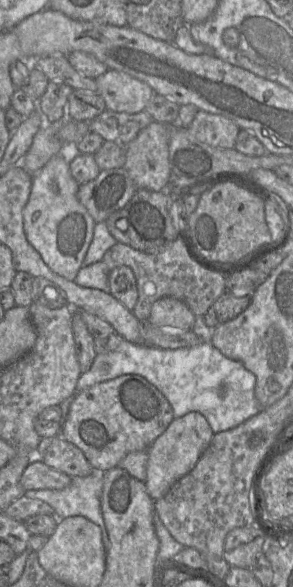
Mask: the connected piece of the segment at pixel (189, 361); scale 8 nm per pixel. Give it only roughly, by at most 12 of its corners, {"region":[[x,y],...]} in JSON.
{"region":[[124,339],[75,391],[140,375],[175,418],[214,434],[263,410],[255,375],[210,341],[161,349]]}

